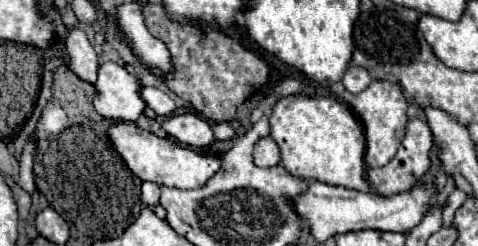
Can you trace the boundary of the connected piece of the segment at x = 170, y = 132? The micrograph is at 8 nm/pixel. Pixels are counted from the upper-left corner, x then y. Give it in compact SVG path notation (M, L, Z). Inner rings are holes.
M173 114L165 118L161 128L167 132L167 136L173 136L183 146L203 148L215 142L211 124L193 114Z

